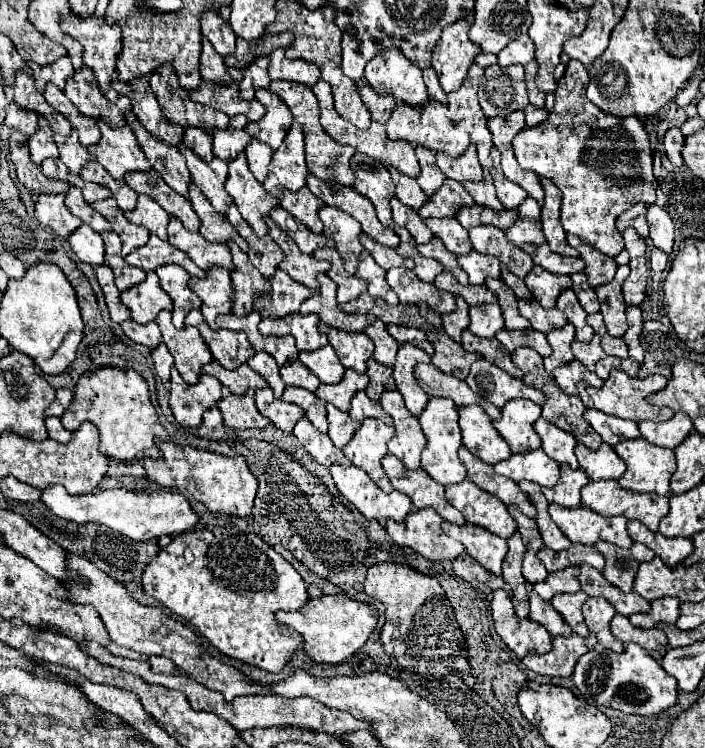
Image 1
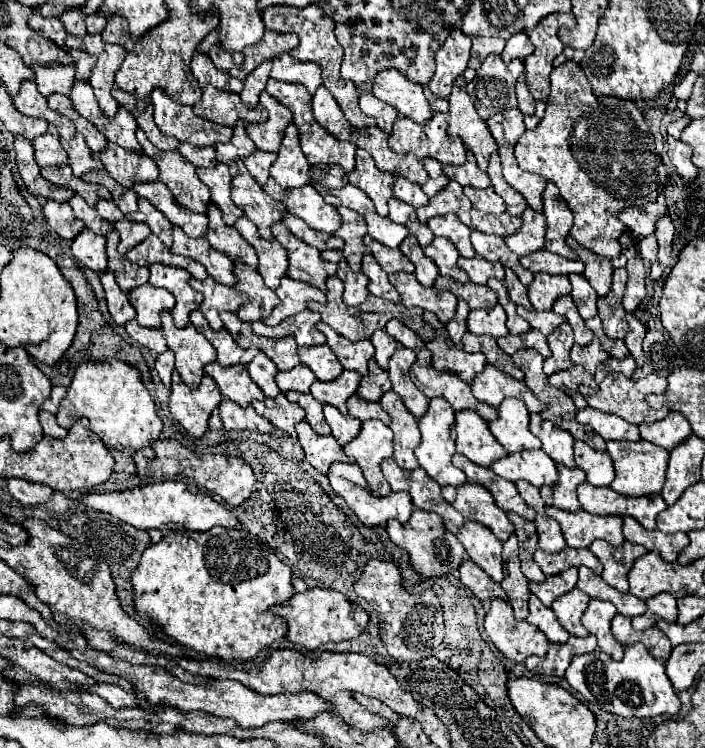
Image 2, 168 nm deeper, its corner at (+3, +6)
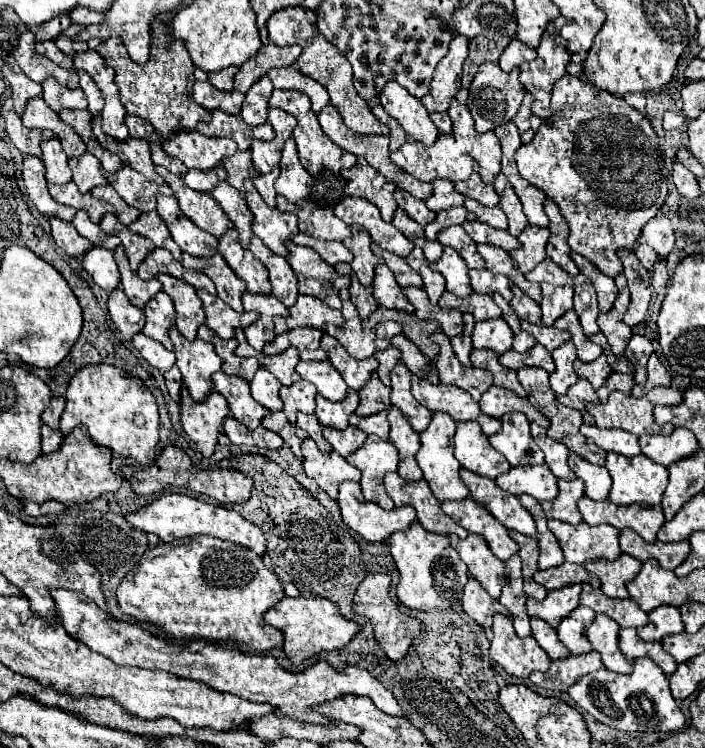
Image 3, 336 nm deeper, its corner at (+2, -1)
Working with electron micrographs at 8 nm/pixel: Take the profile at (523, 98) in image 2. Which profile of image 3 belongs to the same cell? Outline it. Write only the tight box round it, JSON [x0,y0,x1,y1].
[515,91,533,131]

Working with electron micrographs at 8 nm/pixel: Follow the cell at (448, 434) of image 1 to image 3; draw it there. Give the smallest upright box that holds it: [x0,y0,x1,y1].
[417,413,469,501]

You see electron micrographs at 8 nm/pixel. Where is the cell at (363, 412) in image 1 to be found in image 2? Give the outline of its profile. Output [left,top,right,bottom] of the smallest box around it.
[348,396,388,424]

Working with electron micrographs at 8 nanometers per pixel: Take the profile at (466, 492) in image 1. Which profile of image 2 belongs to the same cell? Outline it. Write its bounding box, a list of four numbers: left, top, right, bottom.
[442,484,514,542]

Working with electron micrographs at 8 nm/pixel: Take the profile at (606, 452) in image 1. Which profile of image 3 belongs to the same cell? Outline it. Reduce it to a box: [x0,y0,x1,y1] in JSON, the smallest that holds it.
[569,455,611,501]

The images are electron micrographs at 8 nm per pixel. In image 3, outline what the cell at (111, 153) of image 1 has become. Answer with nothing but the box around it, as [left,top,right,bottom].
[109,165,171,211]

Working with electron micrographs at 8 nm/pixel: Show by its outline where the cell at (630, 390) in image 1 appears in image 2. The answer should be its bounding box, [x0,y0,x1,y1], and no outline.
[580,372,670,424]

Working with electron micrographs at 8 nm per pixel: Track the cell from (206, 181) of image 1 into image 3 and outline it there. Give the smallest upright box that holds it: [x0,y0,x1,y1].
[211,181,253,249]

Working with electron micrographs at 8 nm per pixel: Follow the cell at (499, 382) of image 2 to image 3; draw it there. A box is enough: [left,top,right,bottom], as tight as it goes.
[481,385,549,427]

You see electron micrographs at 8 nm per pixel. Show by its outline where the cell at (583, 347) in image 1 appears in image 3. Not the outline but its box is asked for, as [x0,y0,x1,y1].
[573,355,611,389]

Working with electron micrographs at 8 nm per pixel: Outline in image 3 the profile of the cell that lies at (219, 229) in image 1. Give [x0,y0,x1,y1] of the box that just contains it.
[217,229,271,293]

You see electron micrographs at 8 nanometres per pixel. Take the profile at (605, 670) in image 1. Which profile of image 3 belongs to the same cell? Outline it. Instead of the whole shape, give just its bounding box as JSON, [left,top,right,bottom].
[569,657,685,731]

